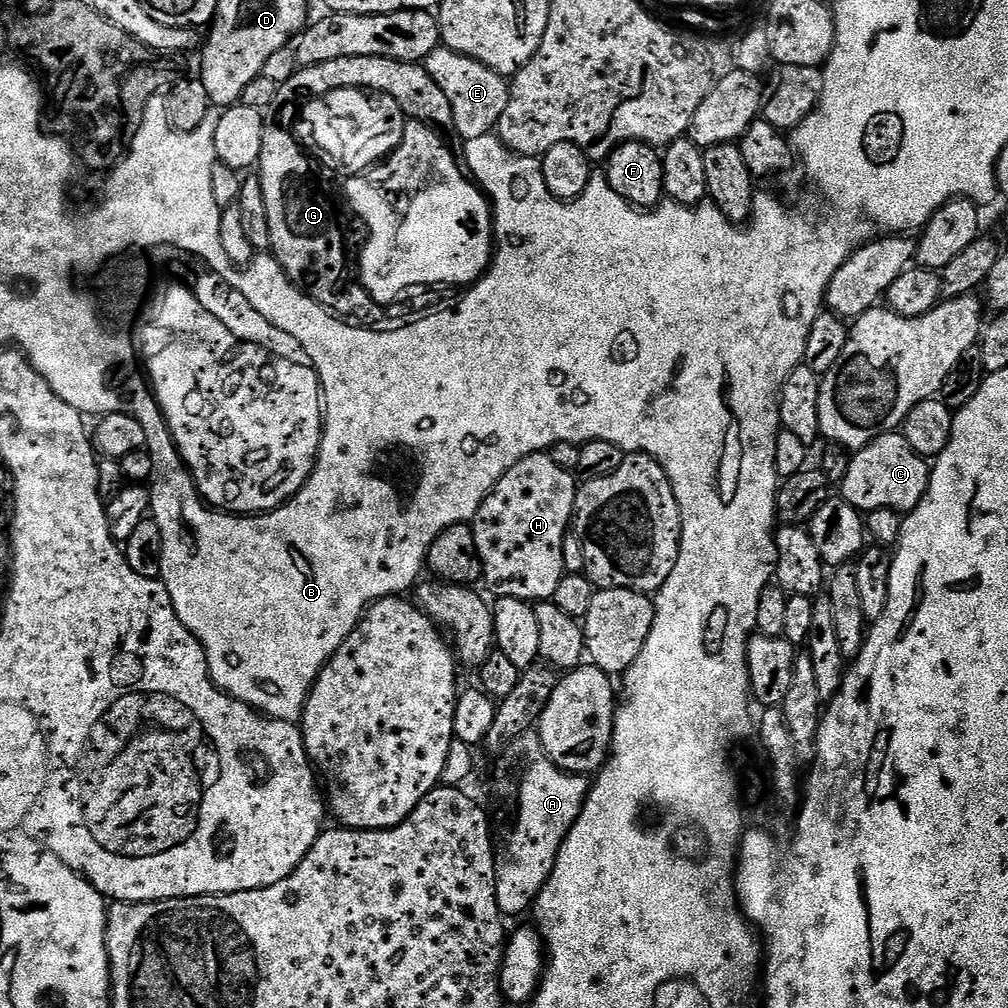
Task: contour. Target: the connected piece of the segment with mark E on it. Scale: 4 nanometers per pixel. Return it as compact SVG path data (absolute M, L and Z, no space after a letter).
M443 46L435 48L422 62L423 68L434 78L434 82L446 94L452 107L456 129L461 141L489 135L499 125L508 101L509 81L490 70L482 62Z

